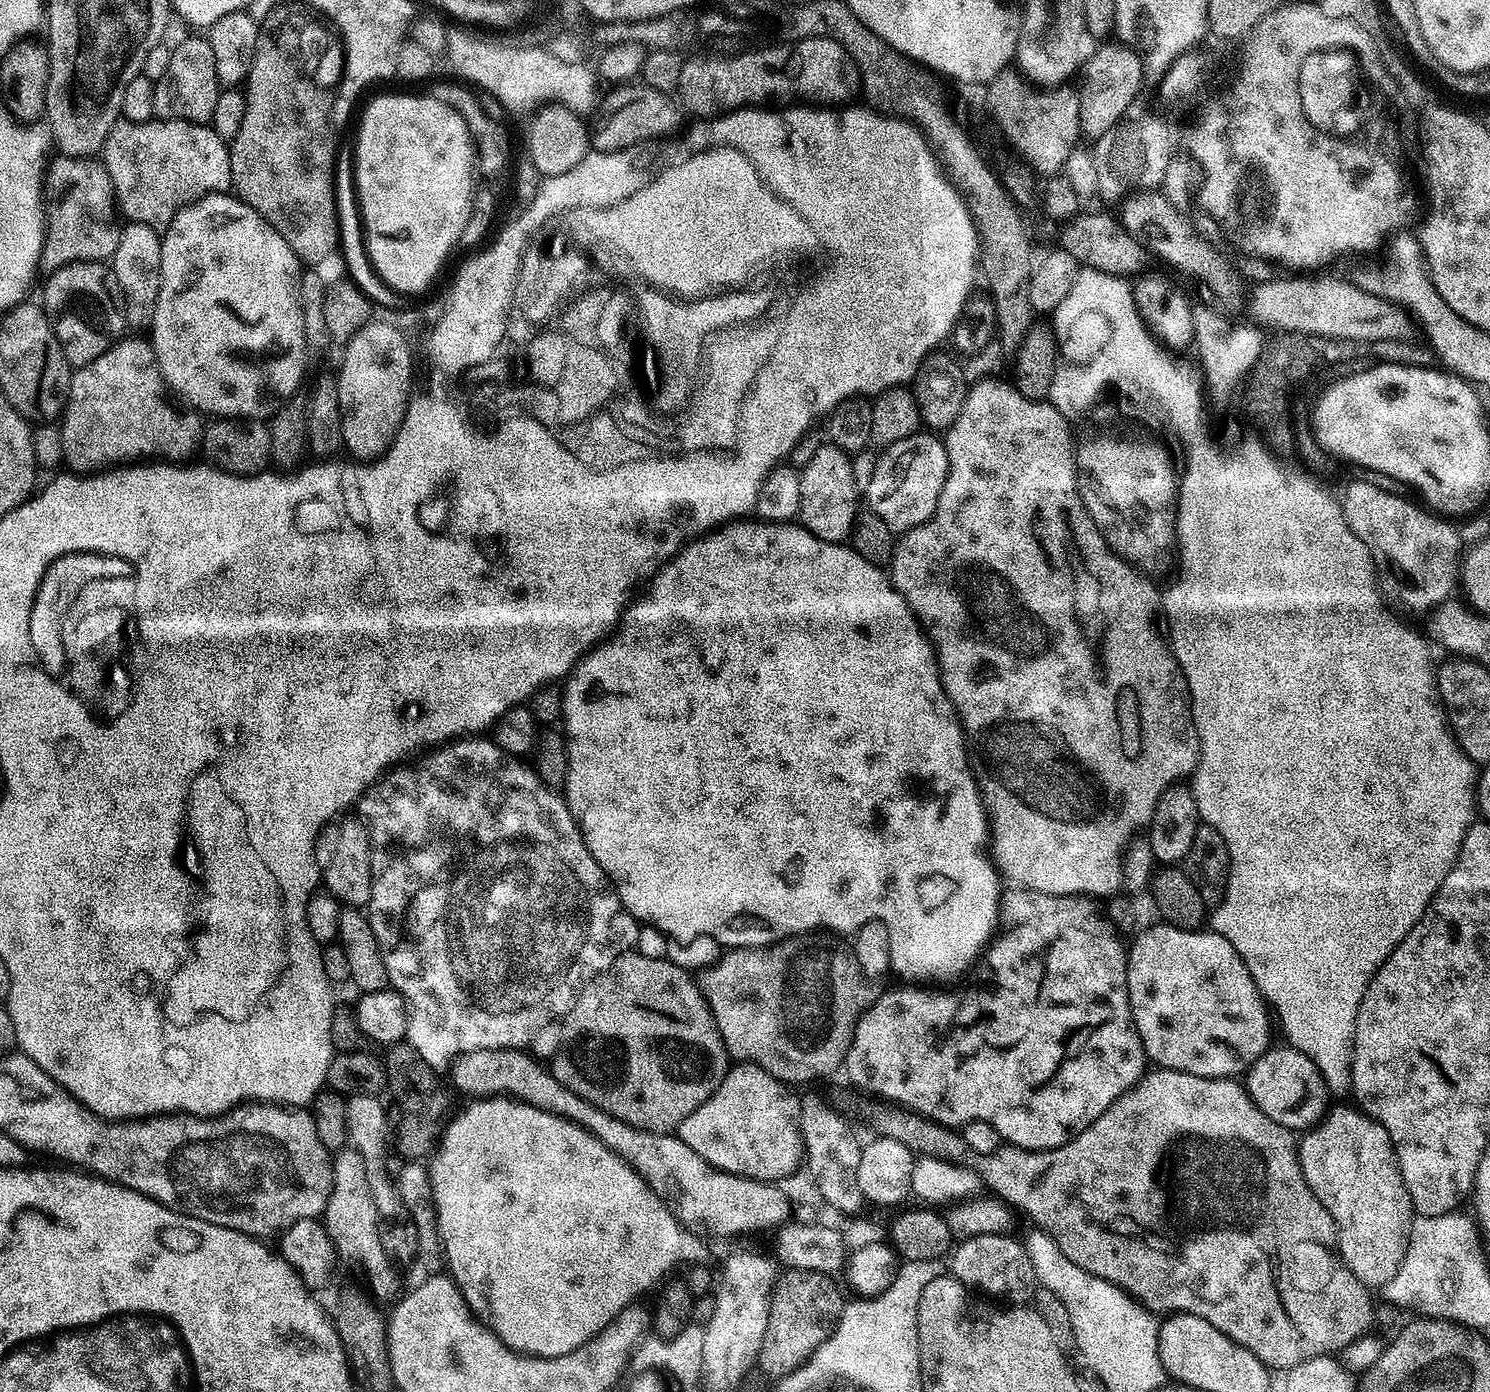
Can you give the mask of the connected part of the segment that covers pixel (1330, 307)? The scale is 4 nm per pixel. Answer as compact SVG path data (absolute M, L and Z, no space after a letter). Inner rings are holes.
M1284 274L1281 280L1264 280L1252 293L1248 296L1248 316L1247 319L1251 321L1253 325L1259 326L1261 329L1269 330L1273 333L1280 332L1297 332L1298 334L1308 335L1320 335L1330 339L1354 339L1365 342L1373 342L1375 340L1384 339L1398 339L1402 336L1402 330L1404 323L1410 320L1409 313L1405 309L1401 308L1399 304L1392 304L1389 300L1383 300L1378 298L1374 294L1366 294L1366 290L1362 290L1351 279L1339 280L1336 276L1320 276L1324 274Z

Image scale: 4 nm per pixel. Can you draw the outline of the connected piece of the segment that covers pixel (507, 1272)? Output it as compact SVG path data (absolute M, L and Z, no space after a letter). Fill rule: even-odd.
M476 1098L471 1101L472 1104L461 1110L460 1113L453 1115L447 1121L446 1127L434 1149L431 1153L430 1161L427 1165L428 1177L430 1178L430 1186L432 1187L432 1201L436 1207L436 1221L438 1222L438 1230L440 1231L440 1240L444 1244L444 1259L446 1261L447 1271L453 1280L460 1287L460 1293L466 1298L466 1302L470 1306L472 1313L476 1315L476 1319L488 1325L496 1337L500 1339L507 1348L513 1348L516 1352L523 1352L526 1356L561 1356L562 1354L570 1354L570 1350L578 1350L578 1346L582 1346L586 1342L590 1342L590 1338L594 1338L600 1331L606 1327L609 1322L620 1313L629 1304L635 1303L643 1294L648 1291L662 1276L666 1275L675 1264L687 1265L689 1262L700 1262L705 1259L708 1248L703 1244L701 1237L697 1233L687 1229L679 1220L676 1219L671 1208L665 1204L664 1199L658 1194L654 1194L654 1190L650 1190L648 1183L636 1173L636 1169L631 1168L626 1161L618 1154L614 1154L607 1148L601 1140L591 1136L588 1131L579 1124L572 1123L571 1120L564 1120L561 1116L550 1114L546 1110L538 1110L531 1108L529 1104L521 1104L520 1101L511 1098Z

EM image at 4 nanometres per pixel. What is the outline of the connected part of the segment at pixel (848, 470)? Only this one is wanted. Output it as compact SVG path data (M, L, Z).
M830 443L822 446L805 462L800 473L799 523L818 538L831 544L847 541L852 535L852 524L856 521L858 489L854 482L852 456Z

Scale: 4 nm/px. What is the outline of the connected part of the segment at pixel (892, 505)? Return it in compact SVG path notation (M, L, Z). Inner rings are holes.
M928 430L916 432L910 438L902 438L902 442L887 445L877 455L874 478L870 478L870 486L866 489L867 507L878 514L894 534L909 532L914 526L922 526L922 522L934 514L947 473L943 439Z

